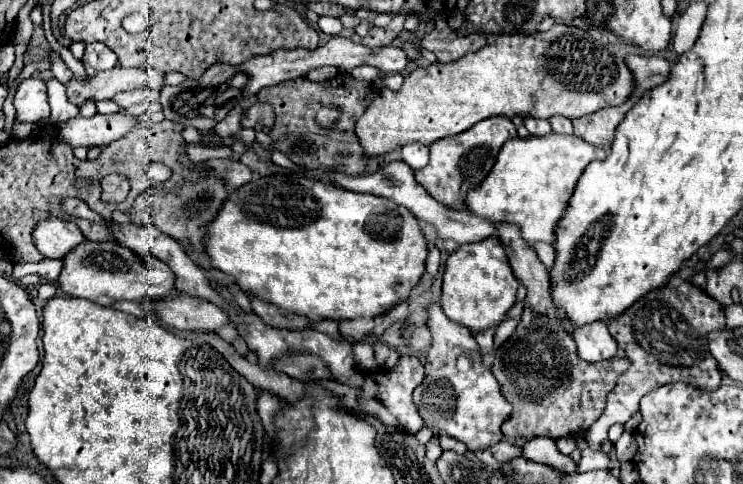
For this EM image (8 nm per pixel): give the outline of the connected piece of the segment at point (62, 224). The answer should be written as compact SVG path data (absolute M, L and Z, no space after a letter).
M43 220L35 226L33 238L37 244L37 250L45 258L57 258L63 260L73 248L83 244L87 238L83 232L69 220Z

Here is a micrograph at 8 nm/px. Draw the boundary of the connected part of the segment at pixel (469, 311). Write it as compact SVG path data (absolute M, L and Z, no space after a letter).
M497 236L475 244L463 244L449 254L443 274L441 308L445 316L471 332L481 332L497 326L517 300L519 280L513 276L505 250Z

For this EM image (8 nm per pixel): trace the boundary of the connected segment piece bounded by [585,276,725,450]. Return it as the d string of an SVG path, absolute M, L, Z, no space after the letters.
M679 276L669 278L667 286L651 290L633 306L629 306L621 316L613 318L609 322L609 330L619 346L625 350L625 356L631 360L631 368L617 380L617 386L609 392L607 406L601 418L585 434L589 448L601 450L601 444L607 440L609 426L617 422L625 424L639 410L639 400L659 386L671 382L687 382L703 390L715 390L717 386L721 386L721 372L717 368L717 362L709 354L707 334L723 328L723 306L705 290Z

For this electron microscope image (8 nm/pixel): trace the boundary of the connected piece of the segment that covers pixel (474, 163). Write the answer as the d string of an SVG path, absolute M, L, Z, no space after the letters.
M493 116L493 118L485 118L483 122L477 122L473 128L469 128L467 132L461 132L457 136L451 138L441 138L437 142L433 142L429 146L431 150L431 160L429 164L415 172L415 180L441 204L447 204L455 210L463 210L463 198L467 194L467 190L471 190L473 186L477 186L491 170L495 156L499 152L499 148L517 136L517 128L513 126L513 122L505 116Z

